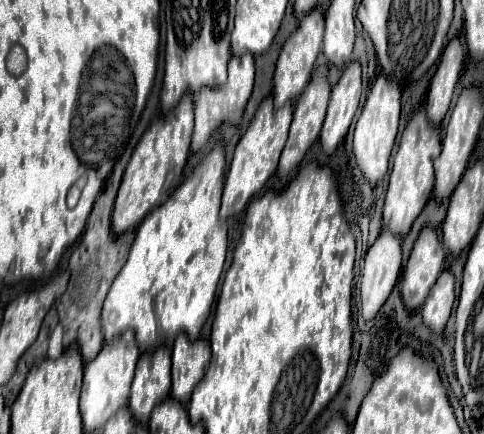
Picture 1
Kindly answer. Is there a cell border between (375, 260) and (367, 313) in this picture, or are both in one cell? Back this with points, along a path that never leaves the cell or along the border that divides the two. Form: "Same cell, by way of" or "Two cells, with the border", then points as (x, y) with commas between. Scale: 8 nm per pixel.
Same cell, by way of (379, 276), (375, 285)

